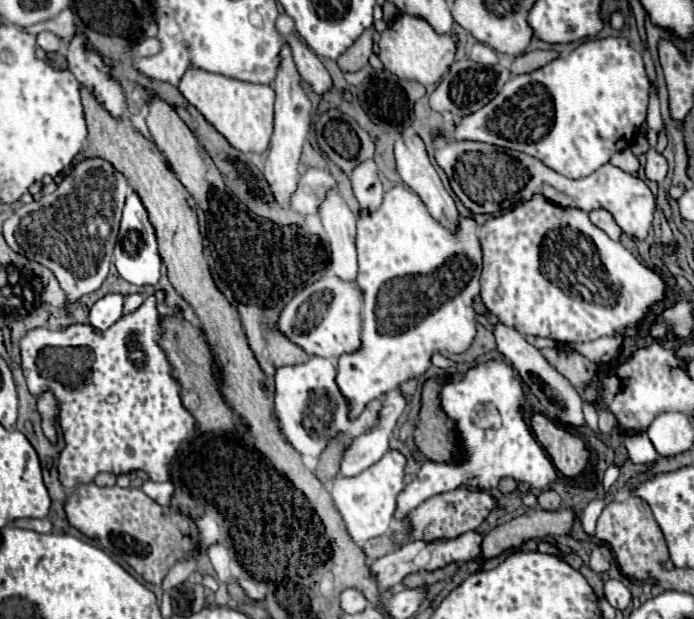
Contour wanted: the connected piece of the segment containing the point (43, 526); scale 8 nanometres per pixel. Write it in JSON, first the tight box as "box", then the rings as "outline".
{"box":[12,519,52,533],"outline":[[[16,519],[12,525],[20,527],[20,529],[32,529],[38,533],[50,533],[52,531],[52,523],[48,519]]]}

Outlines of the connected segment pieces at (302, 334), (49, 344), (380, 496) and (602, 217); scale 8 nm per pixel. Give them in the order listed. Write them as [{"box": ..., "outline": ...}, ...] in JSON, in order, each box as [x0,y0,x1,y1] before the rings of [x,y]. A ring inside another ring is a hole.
[{"box":[278,275,362,359],"outline":[[[336,275],[322,277],[294,295],[294,299],[282,309],[278,327],[308,355],[338,359],[344,353],[358,351],[362,333],[362,289],[356,281],[342,281]]]},{"box":[22,291,196,487],"outline":[[[154,291],[136,311],[122,315],[106,331],[94,331],[90,323],[72,323],[56,331],[38,327],[22,337],[22,369],[30,393],[42,395],[44,391],[50,391],[58,401],[56,419],[66,441],[64,449],[60,449],[58,455],[58,477],[64,487],[90,483],[98,473],[104,471],[114,475],[144,471],[152,481],[170,479],[170,461],[174,459],[180,443],[194,429],[196,421],[180,401],[180,383],[172,377],[170,361],[166,359],[166,351],[162,351],[160,347],[162,313],[158,311],[158,305],[164,299],[166,291]],[[134,331],[140,333],[140,343],[146,353],[146,363],[142,369],[136,369],[126,357],[126,335]]]},{"box":[332,449,406,543],"outline":[[[388,449],[386,455],[374,463],[374,467],[368,467],[354,477],[338,477],[332,483],[332,499],[346,521],[350,537],[356,543],[384,535],[390,529],[390,521],[394,519],[396,511],[396,495],[404,489],[404,465],[406,457],[396,449]]]},{"box":[590,209,622,241],"outline":[[[606,209],[590,211],[590,221],[592,221],[596,227],[600,227],[600,229],[610,237],[610,239],[614,239],[614,241],[618,241],[618,239],[620,239],[622,229],[616,225],[614,217],[612,217]]]}]

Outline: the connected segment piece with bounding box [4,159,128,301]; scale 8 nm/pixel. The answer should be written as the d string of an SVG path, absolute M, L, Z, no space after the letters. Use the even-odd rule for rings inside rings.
M84 159L84 161L76 163L74 169L58 183L54 193L44 195L38 201L20 205L14 211L14 215L4 221L4 241L16 253L48 267L60 281L68 299L76 301L82 295L96 291L108 275L108 267L112 261L112 249L114 249L116 237L118 237L118 225L120 225L126 191L128 191L126 179L108 161Z

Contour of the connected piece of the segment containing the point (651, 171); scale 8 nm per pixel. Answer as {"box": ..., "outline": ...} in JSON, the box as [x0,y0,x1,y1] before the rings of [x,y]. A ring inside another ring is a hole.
{"box":[646,149,668,183],"outline":[[[650,149],[646,153],[646,177],[656,181],[656,183],[660,183],[666,177],[666,171],[668,171],[668,163],[662,157],[662,153]]]}

